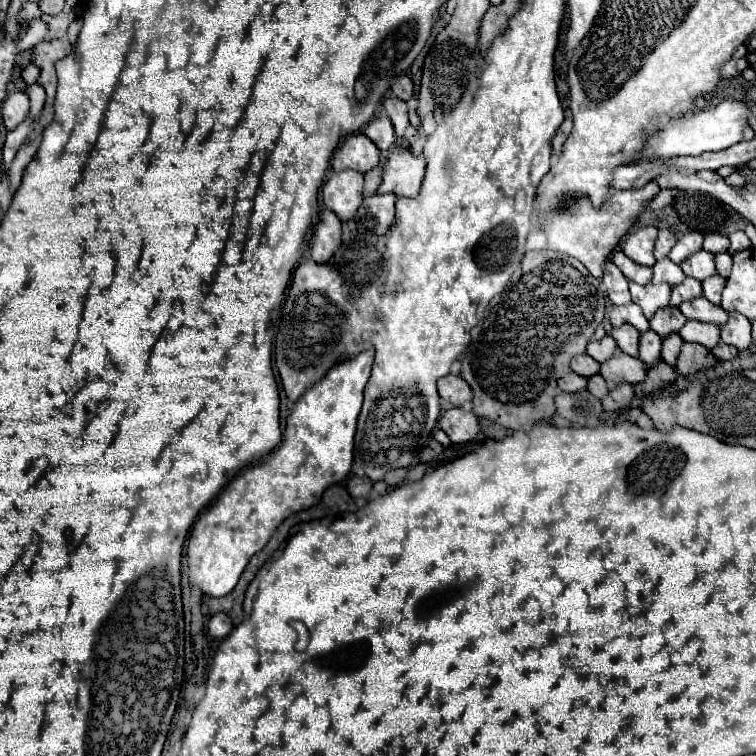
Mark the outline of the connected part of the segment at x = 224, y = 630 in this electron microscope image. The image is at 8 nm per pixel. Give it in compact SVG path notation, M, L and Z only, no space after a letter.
M224 612L214 614L214 616L210 618L210 622L208 622L208 634L210 634L212 638L216 638L216 640L226 638L226 636L230 634L230 630L232 630L232 622L230 622L230 616L224 614Z

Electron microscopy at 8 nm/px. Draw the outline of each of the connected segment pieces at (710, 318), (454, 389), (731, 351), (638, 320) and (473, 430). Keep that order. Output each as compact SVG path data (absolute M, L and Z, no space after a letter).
M704 296L694 298L690 302L684 302L680 306L680 310L688 320L700 320L700 322L716 324L716 326L722 326L728 322L728 312L722 310L722 306L708 302Z
M448 374L438 380L438 394L442 400L446 400L450 406L464 406L472 400L470 386L454 374Z
M718 344L716 348L712 348L712 354L718 358L718 360L734 360L738 356L738 350L728 346L728 344Z
M628 304L628 306L614 306L612 312L610 312L610 322L612 326L622 326L622 324L632 324L636 330L644 332L650 328L648 320L644 318L640 306L636 304Z
M462 408L446 410L438 424L454 444L472 442L472 440L476 440L478 432L480 432L478 418L472 412L466 412Z

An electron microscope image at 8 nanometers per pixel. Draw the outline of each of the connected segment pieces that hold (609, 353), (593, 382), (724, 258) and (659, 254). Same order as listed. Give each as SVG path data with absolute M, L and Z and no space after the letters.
M604 336L602 340L592 340L586 348L586 352L598 360L598 362L604 362L608 358L612 358L614 354L618 354L618 346L616 346L616 340L612 336Z
M600 374L588 378L588 392L594 394L596 398L600 398L600 400L608 394L608 386L606 386L606 382L604 382L604 378Z
M728 252L724 254L716 254L716 268L718 268L718 274L722 278L728 278L730 270L732 270L732 256Z
M660 230L658 240L656 240L656 248L654 248L656 260L666 258L666 256L670 254L670 250L672 250L674 244L676 244L676 236L674 236L670 230Z

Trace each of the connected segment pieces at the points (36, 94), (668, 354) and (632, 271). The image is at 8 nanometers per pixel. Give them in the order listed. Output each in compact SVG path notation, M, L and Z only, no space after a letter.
M32 84L32 86L28 88L28 98L30 98L30 114L28 114L28 122L32 122L32 128L34 128L36 120L40 118L40 112L42 112L46 92L42 90L40 84Z
M670 334L668 338L662 340L662 360L668 362L670 366L676 366L676 358L682 348L682 338L678 334Z
M616 250L616 252L612 254L612 262L620 268L620 272L622 272L628 280L632 280L632 282L636 282L636 284L646 286L646 284L652 280L652 270L650 270L648 266L640 266L640 264L632 262L632 260L630 260L624 252L620 252L620 250Z

